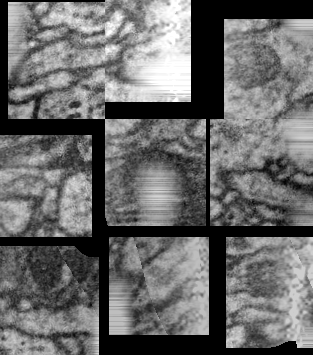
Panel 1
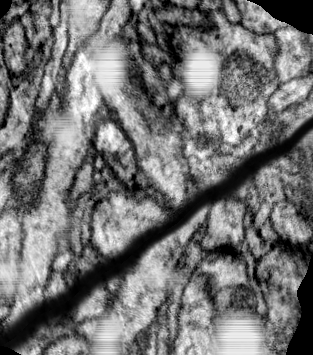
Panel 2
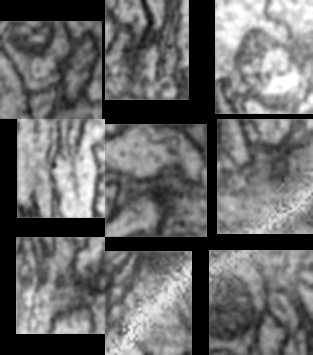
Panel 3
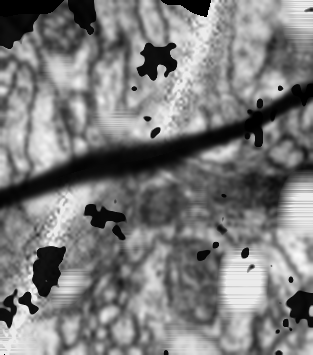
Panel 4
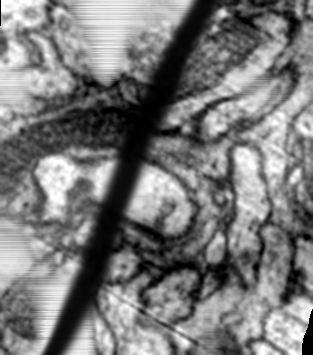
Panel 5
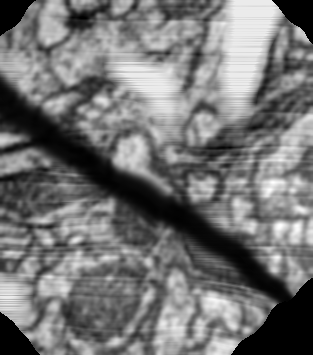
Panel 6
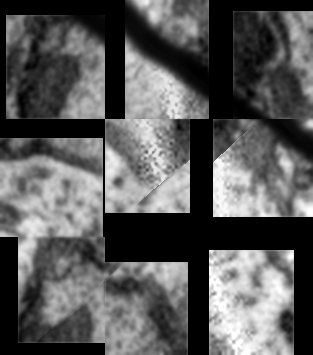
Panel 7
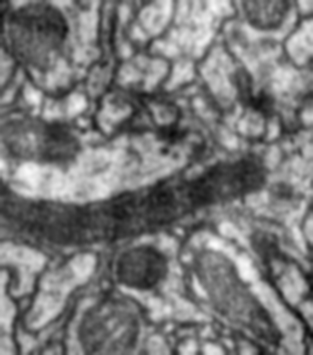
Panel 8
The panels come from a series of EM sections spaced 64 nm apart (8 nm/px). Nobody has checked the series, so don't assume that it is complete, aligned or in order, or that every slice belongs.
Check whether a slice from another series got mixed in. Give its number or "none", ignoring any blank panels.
7

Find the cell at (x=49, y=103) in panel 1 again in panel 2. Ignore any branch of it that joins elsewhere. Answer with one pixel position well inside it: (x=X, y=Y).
(x=36, y=21)

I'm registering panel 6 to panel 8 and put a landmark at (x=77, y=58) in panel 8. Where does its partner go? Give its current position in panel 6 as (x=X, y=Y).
(x=275, y=166)

